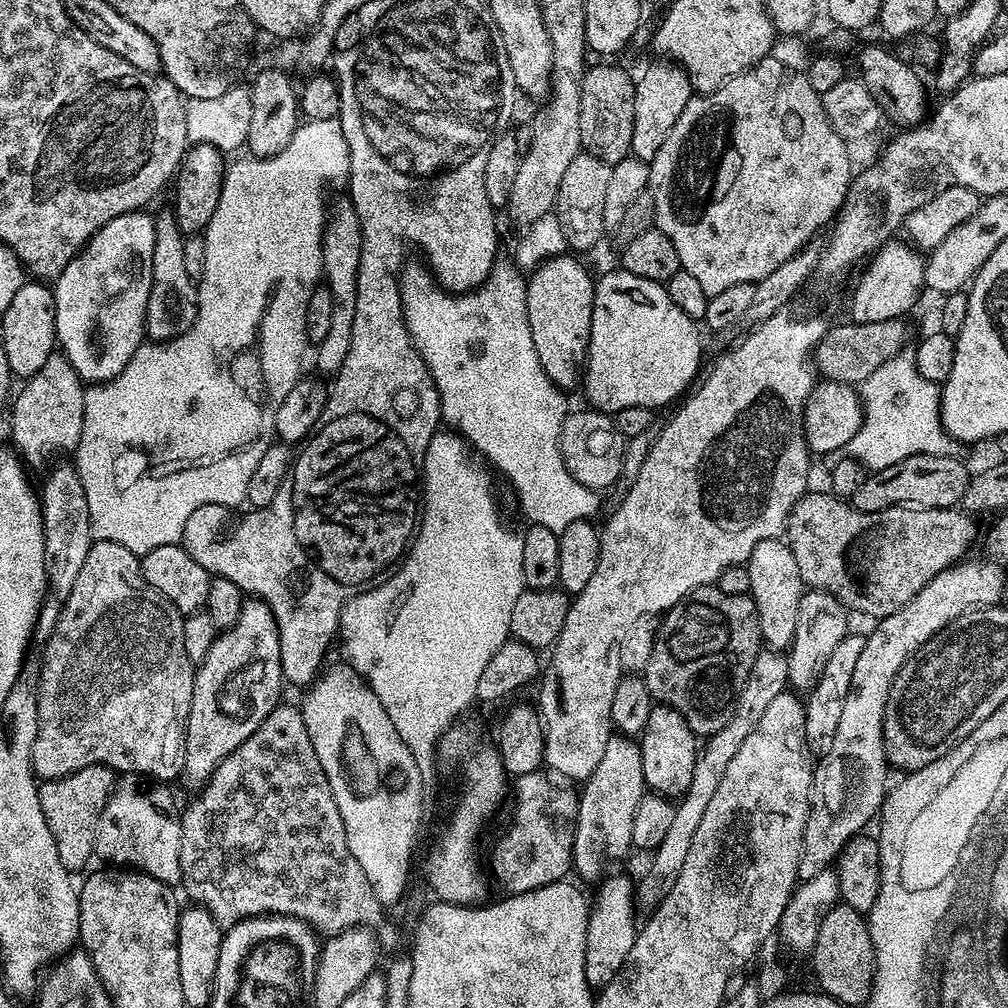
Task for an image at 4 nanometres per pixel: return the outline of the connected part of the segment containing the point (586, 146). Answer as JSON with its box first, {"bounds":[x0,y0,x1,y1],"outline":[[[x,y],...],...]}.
{"bounds":[579,62,635,165],"outline":[[[600,62],[585,71],[580,83],[579,142],[581,151],[614,165],[631,155],[634,122],[635,79],[614,62]]]}

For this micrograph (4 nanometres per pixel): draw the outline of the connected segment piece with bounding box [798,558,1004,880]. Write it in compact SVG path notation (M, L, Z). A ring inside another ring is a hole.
M967 559L965 562L954 564L952 567L942 570L934 578L930 578L930 582L926 582L926 586L922 586L922 590L918 590L918 594L914 598L910 598L910 602L906 602L906 606L902 606L898 610L894 610L894 614L883 617L879 621L880 624L872 633L867 633L864 645L862 646L862 654L858 654L858 662L854 665L854 678L850 678L850 690L846 694L846 702L842 702L842 718L838 722L838 730L835 736L832 737L832 743L827 745L824 757L819 757L818 763L815 765L812 773L812 791L808 793L808 821L804 827L804 837L802 838L802 854L800 855L800 861L798 862L798 870L800 871L800 880L809 880L814 878L814 874L818 874L823 868L829 867L839 857L841 849L848 844L848 841L853 836L859 836L865 831L864 828L868 823L877 819L880 805L884 803L886 795L886 789L889 787L890 781L888 781L888 772L890 773L890 765L888 759L884 756L884 711L888 705L888 691L892 688L894 678L898 674L898 670L902 670L902 666L908 659L916 653L917 648L921 648L926 641L931 640L932 635L935 632L940 632L944 627L948 625L954 618L958 618L962 614L971 612L972 609L981 606L996 606L1001 603L1000 595L1004 592L1004 572L999 563L987 562L983 564L980 560Z

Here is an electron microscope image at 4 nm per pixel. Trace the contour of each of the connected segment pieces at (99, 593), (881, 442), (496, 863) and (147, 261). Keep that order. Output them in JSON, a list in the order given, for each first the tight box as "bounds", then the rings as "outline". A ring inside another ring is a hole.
[{"bounds":[32,540,196,782],"outline":[[[96,540],[90,554],[86,554],[86,562],[74,582],[74,590],[70,590],[70,594],[59,605],[60,617],[52,628],[52,637],[49,638],[48,645],[42,648],[43,664],[40,686],[37,688],[38,734],[34,740],[32,769],[41,781],[57,780],[95,764],[104,764],[117,774],[135,774],[156,782],[172,782],[175,776],[177,779],[184,771],[188,715],[196,681],[194,661],[186,654],[184,616],[163,594],[149,586],[140,572],[140,561],[141,557],[135,556],[118,542]]]},{"bounds":[831,350,965,473],"outline":[[[905,350],[890,358],[890,362],[882,362],[882,366],[878,366],[878,370],[859,385],[858,391],[860,403],[864,406],[864,421],[858,434],[850,438],[842,451],[831,453],[832,464],[847,457],[857,460],[869,473],[873,473],[918,454],[965,455],[965,445],[952,439],[940,421],[941,385],[935,380],[922,378],[916,368],[915,351]]]},{"bounds":[491,771,580,894],"outline":[[[543,771],[531,772],[525,776],[515,777],[514,780],[514,796],[516,792],[516,801],[512,804],[512,821],[508,824],[508,829],[504,832],[504,837],[497,842],[492,848],[492,872],[491,875],[494,877],[496,875],[496,880],[505,889],[505,893],[511,894],[514,892],[529,892],[530,890],[538,890],[538,886],[550,886],[550,882],[558,882],[559,880],[565,879],[573,871],[572,866],[572,843],[574,842],[574,830],[576,829],[576,815],[578,814],[578,806],[580,801],[578,799],[577,793],[575,791],[571,792],[568,788],[559,788],[555,784],[557,781],[553,779],[551,775],[544,776]]]},{"bounds":[54,211,155,385],"outline":[[[147,211],[127,212],[102,226],[80,253],[67,264],[54,281],[54,314],[56,343],[59,351],[74,366],[80,379],[89,385],[112,380],[124,369],[126,362],[145,343],[144,315],[148,301],[148,286],[154,258],[155,219]]]}]

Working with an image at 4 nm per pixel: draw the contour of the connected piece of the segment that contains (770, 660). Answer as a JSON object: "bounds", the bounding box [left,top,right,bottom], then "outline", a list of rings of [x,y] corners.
{"bounds":[635,650,787,909],"outline":[[[762,650],[756,655],[756,661],[750,670],[750,678],[738,698],[732,720],[726,722],[726,726],[722,730],[707,737],[705,744],[708,745],[705,748],[703,745],[694,766],[694,778],[690,782],[687,792],[679,797],[676,804],[676,813],[670,831],[651,853],[652,861],[649,862],[640,884],[638,880],[635,885],[637,909],[657,908],[662,902],[662,898],[666,898],[666,894],[670,894],[670,886],[674,886],[674,882],[682,870],[682,862],[686,862],[686,850],[690,850],[690,842],[694,842],[694,830],[698,830],[698,826],[702,822],[702,814],[706,814],[706,806],[710,806],[710,798],[714,798],[714,794],[718,791],[718,782],[722,782],[722,774],[726,774],[726,766],[730,762],[730,758],[734,758],[734,754],[738,754],[742,742],[746,742],[746,738],[750,738],[750,734],[758,726],[758,718],[762,718],[762,713],[766,711],[766,706],[770,706],[770,702],[774,702],[774,698],[778,698],[778,694],[782,694],[787,688],[787,655],[781,654],[779,651]]]}

